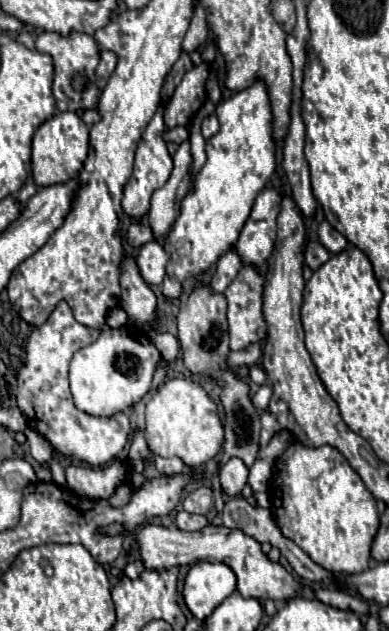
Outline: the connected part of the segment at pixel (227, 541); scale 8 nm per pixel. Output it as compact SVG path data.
M147 524L143 530L137 534L137 550L141 554L141 560L147 570L163 570L163 568L173 568L173 566L185 566L193 564L197 560L207 560L207 562L225 562L237 576L237 590L245 598L257 598L257 600L287 600L293 596L305 596L313 598L313 592L309 588L301 588L293 576L279 564L271 562L263 550L261 544L253 536L245 536L241 530L231 530L227 534L225 526L213 526L207 524L203 530L197 532L183 532L179 528L165 528L165 526L155 526Z

